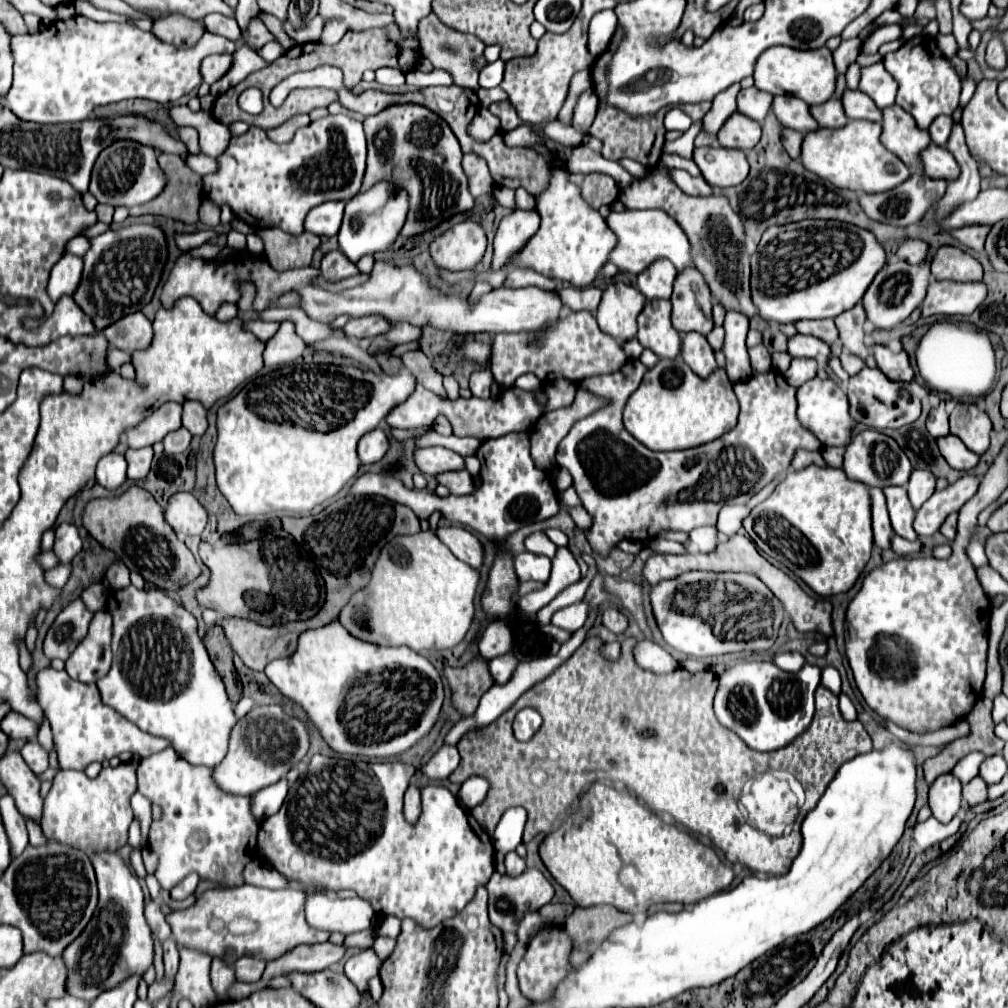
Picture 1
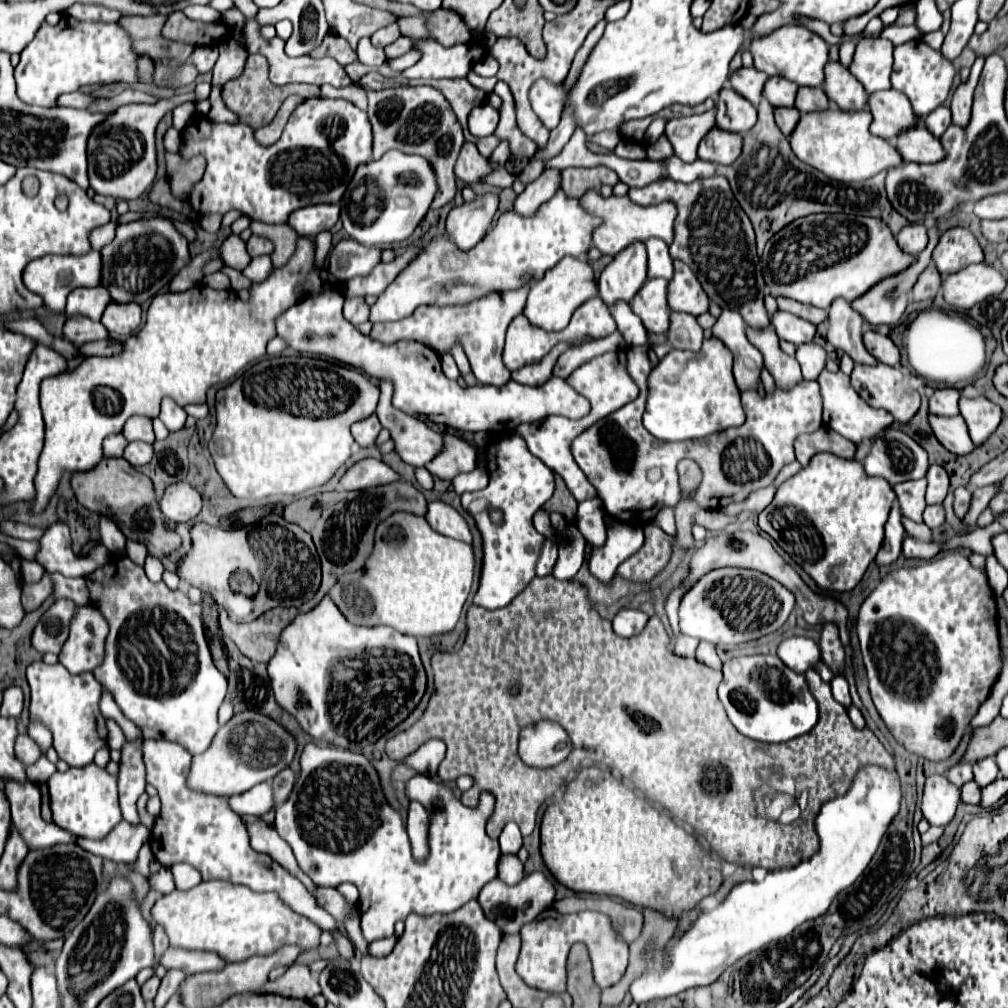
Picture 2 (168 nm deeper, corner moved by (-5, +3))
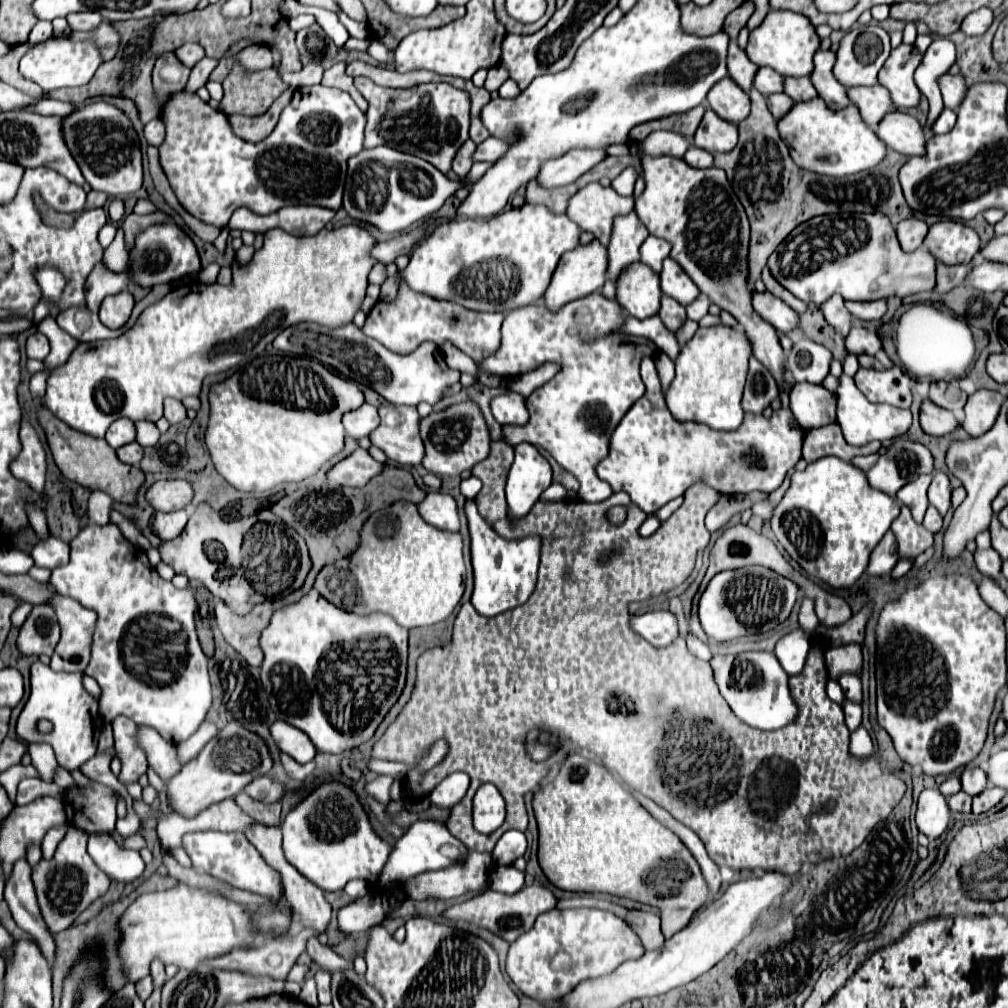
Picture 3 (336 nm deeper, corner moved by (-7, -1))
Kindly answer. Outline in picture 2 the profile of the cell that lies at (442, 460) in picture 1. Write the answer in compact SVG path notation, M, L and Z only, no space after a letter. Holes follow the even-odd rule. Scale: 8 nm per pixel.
M387 379L379 381L381 399L379 399L379 421L383 427L391 431L391 439L395 441L395 451L399 457L413 465L425 467L431 459L435 459L443 451L443 437L441 433L429 429L423 421L397 411L391 405L393 383Z

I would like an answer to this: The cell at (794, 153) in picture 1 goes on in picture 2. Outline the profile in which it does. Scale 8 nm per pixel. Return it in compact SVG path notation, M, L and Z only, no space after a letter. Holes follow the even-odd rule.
M775 109L775 123L777 127L781 127L781 133L785 137L789 137L795 131L799 119L801 119L801 113L797 109Z

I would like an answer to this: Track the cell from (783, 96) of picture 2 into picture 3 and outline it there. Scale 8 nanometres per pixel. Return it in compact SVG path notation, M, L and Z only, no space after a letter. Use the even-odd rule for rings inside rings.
M759 67L753 79L753 87L767 97L773 91L783 91L783 77L771 67Z

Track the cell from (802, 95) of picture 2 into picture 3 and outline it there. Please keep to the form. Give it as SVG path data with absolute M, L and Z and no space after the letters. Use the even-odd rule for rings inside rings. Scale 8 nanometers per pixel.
M787 77L783 81L783 91L793 99L793 101L809 101L817 97L817 91L809 77Z

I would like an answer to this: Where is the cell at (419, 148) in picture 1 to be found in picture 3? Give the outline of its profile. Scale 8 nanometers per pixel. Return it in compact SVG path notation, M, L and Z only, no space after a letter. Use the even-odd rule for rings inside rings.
M355 77L357 91L367 99L367 125L365 125L365 147L391 145L397 151L417 155L441 173L451 169L451 161L457 149L469 139L469 93L449 83L421 83L409 89L379 87L367 77Z

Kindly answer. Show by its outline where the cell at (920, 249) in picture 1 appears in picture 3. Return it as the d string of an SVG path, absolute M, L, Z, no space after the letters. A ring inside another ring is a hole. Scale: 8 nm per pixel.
M905 219L897 225L897 237L899 237L899 243L903 247L903 251L915 251L917 247L921 247L925 235L927 235L927 223L921 221L921 219Z

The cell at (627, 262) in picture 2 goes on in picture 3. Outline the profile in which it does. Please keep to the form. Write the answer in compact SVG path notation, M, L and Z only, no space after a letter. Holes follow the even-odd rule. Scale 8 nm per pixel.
M635 211L627 215L617 215L613 219L613 231L609 241L609 277L615 281L623 267L633 261L639 261L639 247L647 239L649 231L641 223Z

